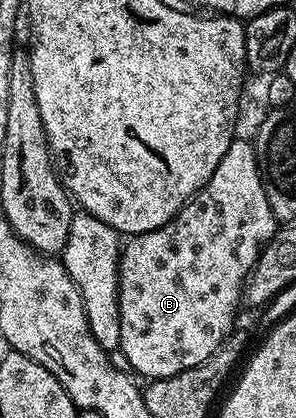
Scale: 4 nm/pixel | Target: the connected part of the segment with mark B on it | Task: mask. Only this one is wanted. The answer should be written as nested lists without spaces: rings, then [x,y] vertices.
[[[232,140],[229,151],[225,151],[225,155],[221,155],[221,163],[217,163],[217,171],[213,171],[213,175],[207,180],[205,187],[199,189],[198,193],[184,205],[181,212],[173,220],[148,233],[134,234],[128,240],[131,242],[128,245],[126,242],[122,246],[119,255],[119,322],[121,323],[121,339],[119,340],[118,352],[123,353],[124,359],[132,365],[130,368],[140,378],[142,378],[141,376],[147,377],[146,379],[172,377],[189,367],[197,367],[197,363],[209,359],[209,355],[213,355],[213,351],[217,351],[219,346],[231,336],[236,328],[235,312],[238,311],[239,305],[241,306],[243,301],[243,285],[247,281],[247,276],[251,273],[251,268],[257,263],[259,252],[267,246],[267,241],[274,235],[277,228],[275,216],[269,207],[269,199],[265,195],[263,180],[259,177],[259,164],[257,163],[254,144],[250,140],[239,140]]]

